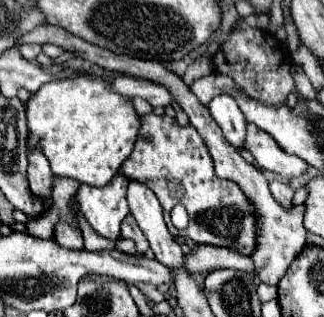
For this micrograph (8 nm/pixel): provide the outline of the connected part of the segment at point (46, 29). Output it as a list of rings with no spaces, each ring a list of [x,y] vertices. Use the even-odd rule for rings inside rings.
[[[38,25],[34,31],[28,31],[26,35],[20,37],[18,45],[22,43],[54,43],[54,45],[60,45],[62,49],[66,51],[76,51],[82,59],[90,61],[90,63],[96,63],[108,71],[116,71],[116,73],[124,73],[124,75],[132,75],[136,79],[150,79],[154,83],[160,83],[162,87],[166,87],[170,91],[170,95],[174,97],[174,101],[180,105],[180,109],[190,117],[190,125],[202,135],[202,139],[206,139],[206,145],[210,149],[210,155],[214,155],[214,167],[216,167],[216,175],[220,179],[232,179],[240,185],[242,193],[246,195],[246,199],[250,201],[252,209],[254,209],[254,219],[256,219],[256,247],[252,251],[252,261],[254,261],[254,267],[256,267],[256,273],[258,273],[258,279],[260,283],[266,283],[266,285],[278,285],[282,275],[286,273],[288,265],[292,263],[294,255],[298,255],[298,249],[302,249],[306,245],[306,231],[302,227],[302,211],[304,207],[294,207],[292,211],[286,211],[280,203],[274,201],[274,197],[270,195],[268,191],[268,181],[266,177],[260,173],[258,167],[246,163],[238,153],[236,149],[226,143],[226,139],[222,139],[222,131],[218,131],[218,125],[214,123],[214,119],[210,119],[210,111],[198,103],[196,95],[188,89],[188,85],[178,77],[174,75],[172,71],[168,71],[162,63],[158,61],[144,61],[144,59],[136,59],[136,57],[126,57],[126,55],[114,55],[102,47],[94,47],[92,43],[86,43],[66,31],[62,31],[62,27],[54,27],[54,25]]]

